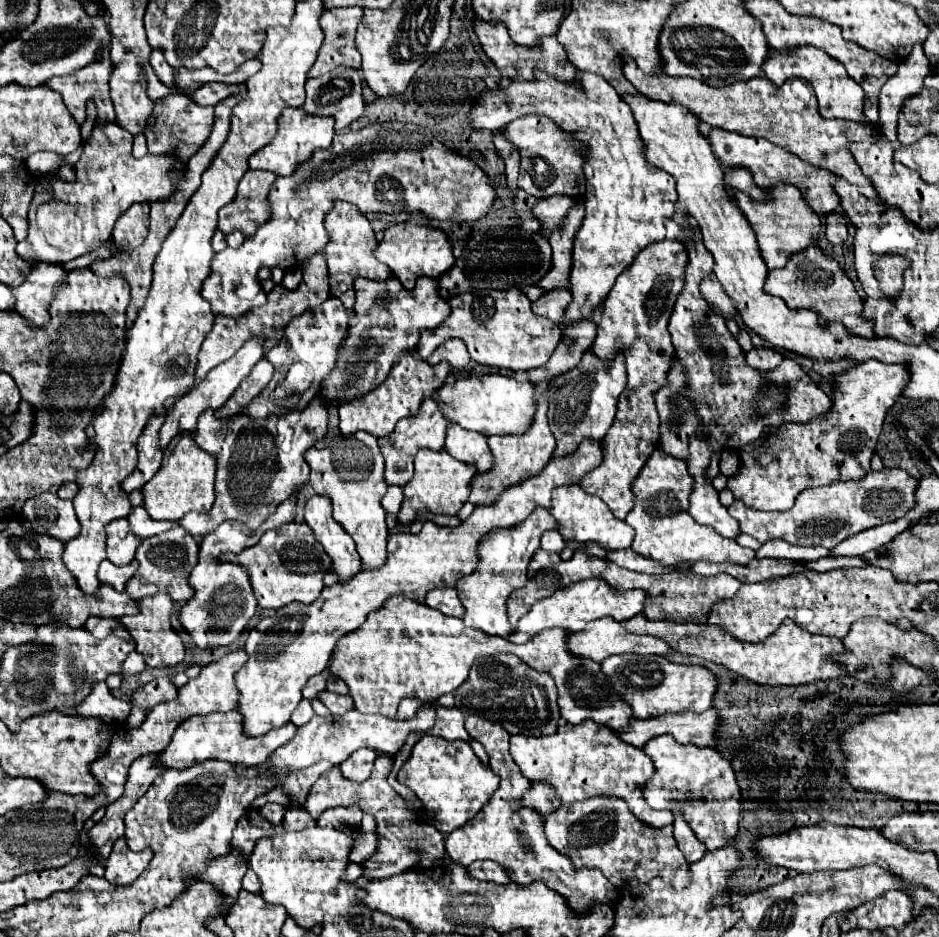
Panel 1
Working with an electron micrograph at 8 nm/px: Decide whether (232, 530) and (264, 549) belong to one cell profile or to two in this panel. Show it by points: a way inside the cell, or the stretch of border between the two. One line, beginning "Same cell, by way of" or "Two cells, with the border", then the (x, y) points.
Two cells, with the border (223, 557), (232, 553), (240, 554), (248, 547), (260, 541), (266, 531), (281, 527)

